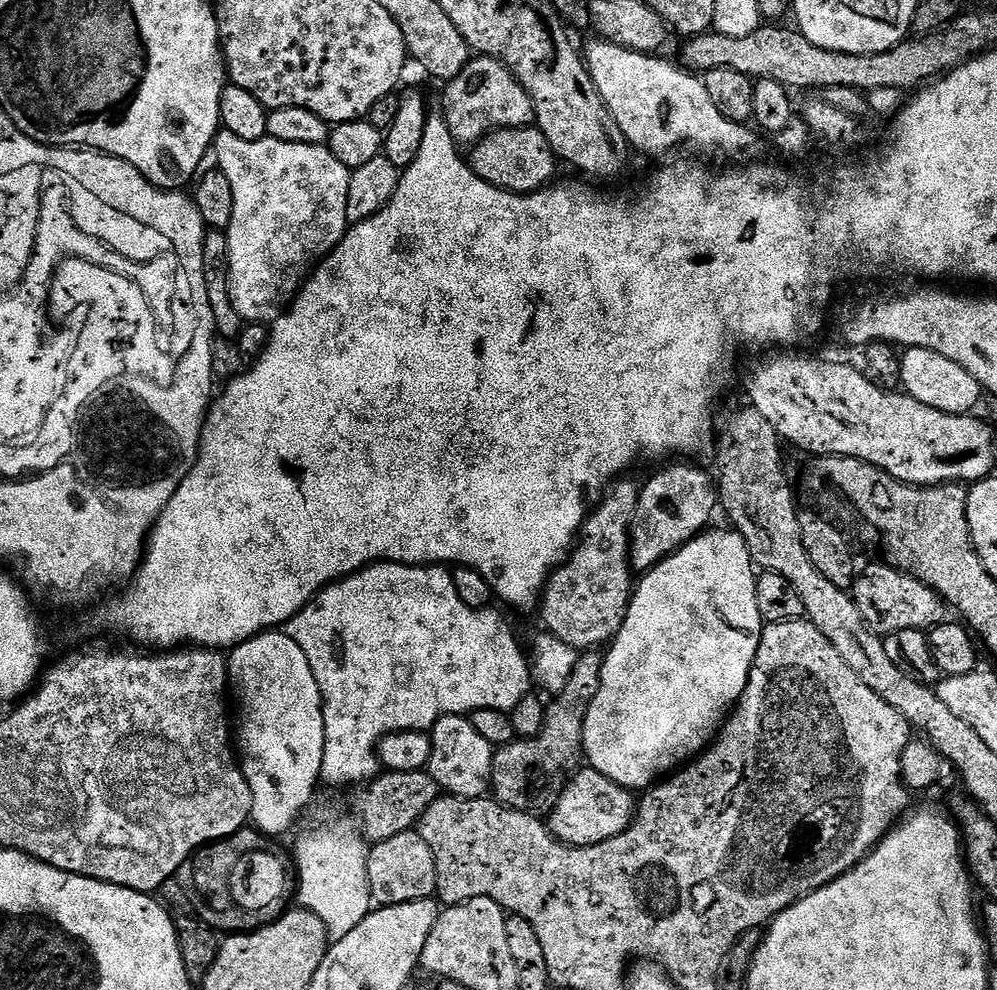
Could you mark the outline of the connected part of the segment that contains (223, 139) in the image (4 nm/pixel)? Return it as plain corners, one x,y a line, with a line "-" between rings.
221,130
216,134
214,147
219,169
226,174
234,194
233,218
226,229
230,302
238,310
241,321
272,326
295,301
309,273
325,257
335,253
350,231
346,194
350,194
352,172
323,144
295,144
271,138
246,142

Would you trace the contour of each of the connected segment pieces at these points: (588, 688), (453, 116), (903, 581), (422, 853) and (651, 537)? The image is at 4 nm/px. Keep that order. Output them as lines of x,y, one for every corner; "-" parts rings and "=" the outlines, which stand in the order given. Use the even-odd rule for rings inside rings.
588,650
577,658
577,665
562,690
544,709
544,725
537,736
531,738
516,738
507,746
495,749
492,758
492,775
490,777
490,792
499,803
506,808
516,808
519,812
547,814
558,802
568,781
581,767
581,757
584,756
584,723
586,714
594,702
600,689
600,671
604,665
604,656
599,651
=
477,55
444,88
444,112
442,119
448,127
448,135
460,146
471,146
484,139
489,132
499,128
527,128
536,119
532,97
517,82
504,61
494,56
=
891,563
872,564
859,569
850,589
852,601
858,606
865,624
876,634
898,630
927,630
945,623
946,605
930,586
=
416,830
373,843
368,853
368,877
372,899
380,906
418,902
436,896
434,854
430,854
430,846
426,846
=
668,462
661,472
656,472
648,480
648,485
645,483
640,490
640,497
636,503
636,509
632,515
632,529
628,532
628,555
630,557
630,563
637,573
643,574
648,571
648,569
655,566
655,564
660,563
661,560
671,556
673,552
676,552
682,545
690,543
694,537
700,535
701,532
705,531
713,523
712,515
715,512
718,512
718,488
714,483
713,477
712,480
703,472
700,468
695,468
695,463
692,462

